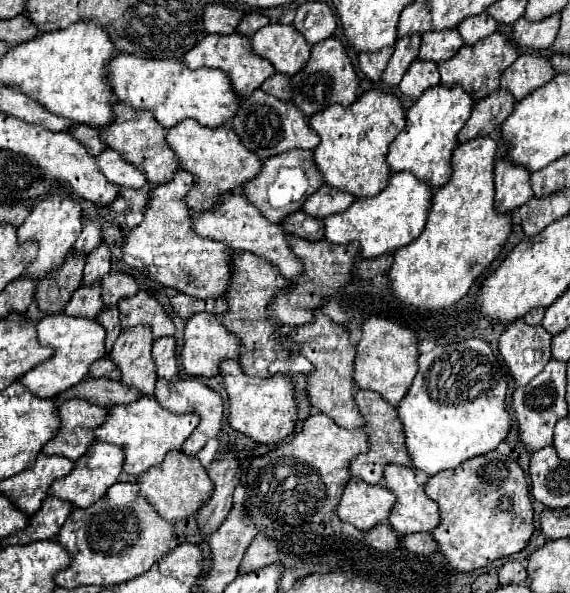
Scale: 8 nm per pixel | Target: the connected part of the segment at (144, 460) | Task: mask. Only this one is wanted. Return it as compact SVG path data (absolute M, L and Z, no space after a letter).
M141 397L139 401L129 405L109 407L109 419L101 427L97 427L95 437L99 441L119 445L125 451L123 471L127 475L139 477L147 469L163 463L169 451L181 451L185 439L189 439L197 425L199 425L197 413L171 413L165 411L155 397Z

